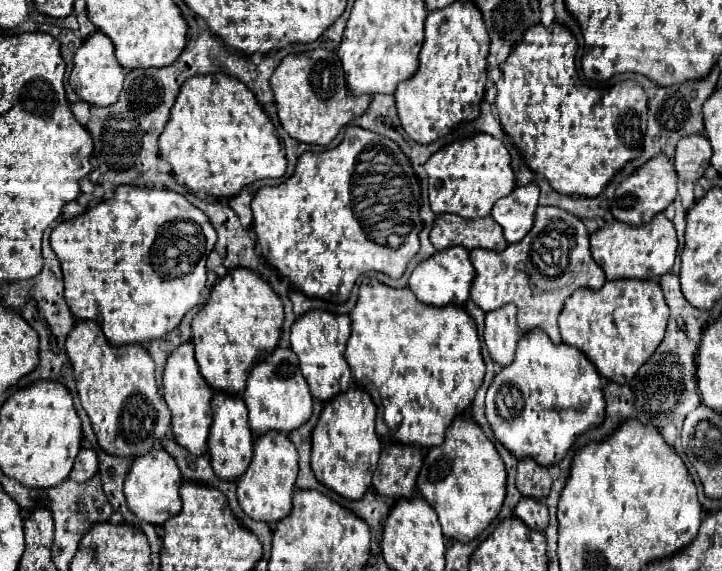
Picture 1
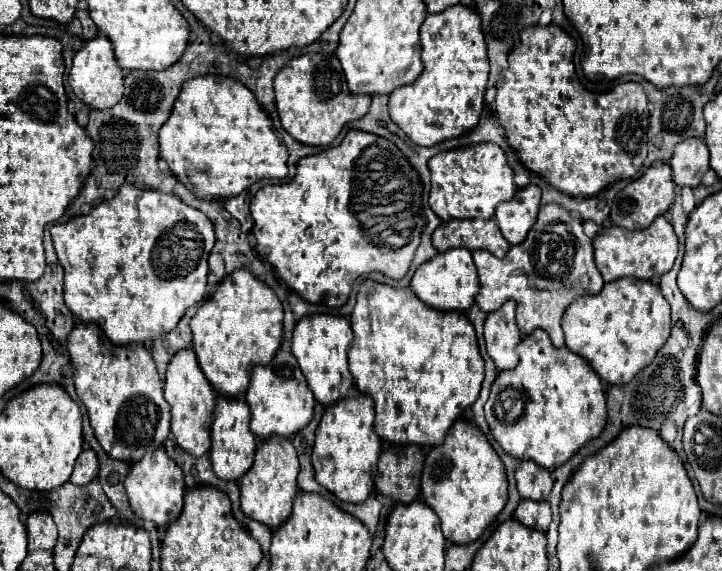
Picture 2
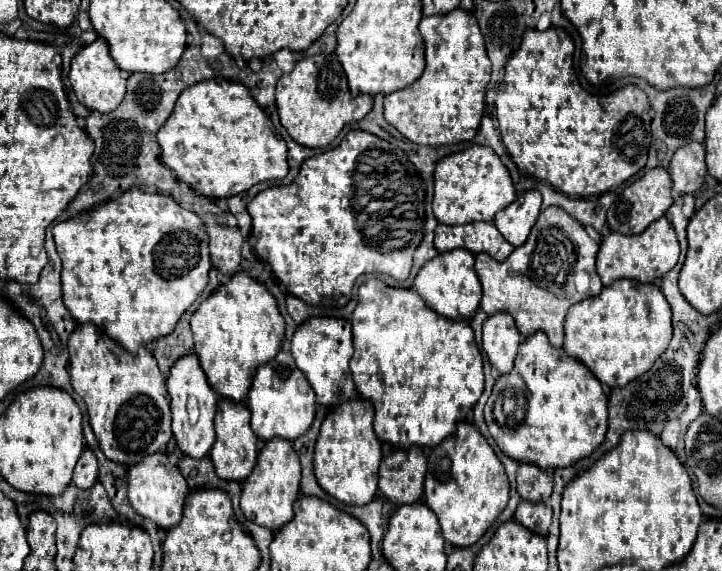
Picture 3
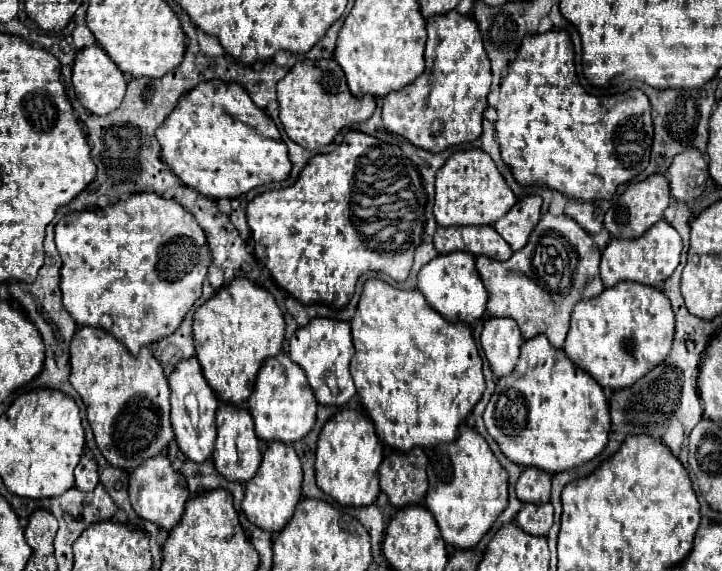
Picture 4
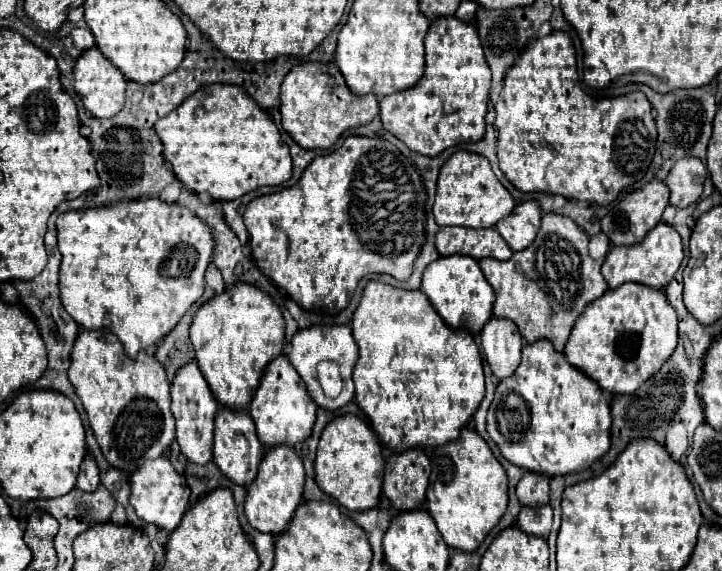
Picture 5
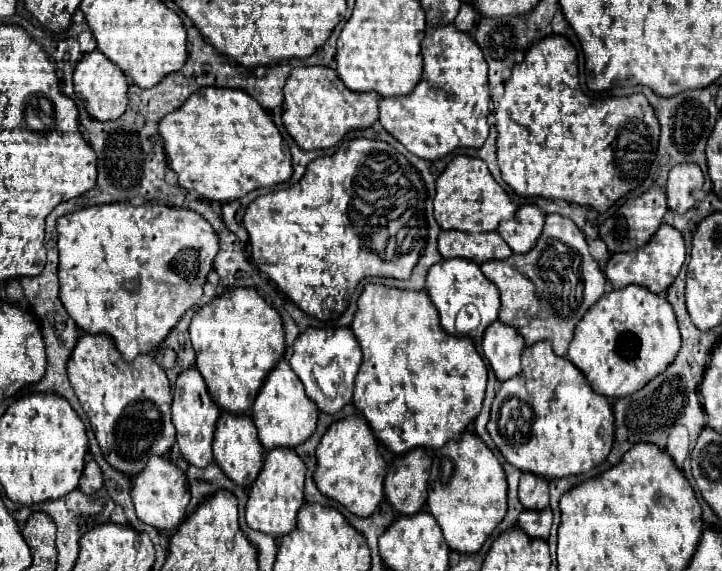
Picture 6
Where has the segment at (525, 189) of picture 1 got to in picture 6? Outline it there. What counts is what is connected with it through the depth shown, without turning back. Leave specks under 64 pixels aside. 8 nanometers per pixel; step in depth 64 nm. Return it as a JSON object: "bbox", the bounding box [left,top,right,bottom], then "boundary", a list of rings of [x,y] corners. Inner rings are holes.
{"bbox":[498,204,544,252],"boundary":[[[524,204],[516,210],[516,214],[510,220],[504,220],[498,226],[500,236],[504,234],[504,242],[516,250],[516,252],[528,252],[542,230],[544,224],[544,212],[536,204]]]}

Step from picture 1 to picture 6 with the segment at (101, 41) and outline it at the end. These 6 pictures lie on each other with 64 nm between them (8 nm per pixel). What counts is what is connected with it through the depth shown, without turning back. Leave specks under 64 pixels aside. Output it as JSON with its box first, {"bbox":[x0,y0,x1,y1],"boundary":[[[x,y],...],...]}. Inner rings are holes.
{"bbox":[74,50,128,122],"boundary":[[[98,50],[88,52],[76,64],[76,70],[74,70],[74,92],[78,96],[82,96],[88,114],[92,118],[96,118],[96,120],[102,120],[102,122],[122,116],[122,112],[128,106],[128,96],[126,96],[128,78],[126,78],[126,74],[114,62],[110,62],[106,56],[102,56],[102,52],[98,52]]]}

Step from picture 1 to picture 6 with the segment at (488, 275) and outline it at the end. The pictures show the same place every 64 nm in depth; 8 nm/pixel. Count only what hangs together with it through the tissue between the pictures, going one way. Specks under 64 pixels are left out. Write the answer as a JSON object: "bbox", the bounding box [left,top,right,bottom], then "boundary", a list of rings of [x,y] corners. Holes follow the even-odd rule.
{"bbox":[480,214,606,356],"boundary":[[[560,214],[546,216],[542,234],[530,252],[512,254],[508,260],[488,260],[480,268],[488,276],[488,280],[494,282],[496,288],[500,290],[498,320],[514,326],[524,336],[528,346],[536,344],[538,340],[550,340],[558,356],[566,356],[566,350],[568,350],[568,344],[572,340],[578,320],[606,292],[606,278],[600,270],[600,264],[588,252],[588,242],[586,242],[584,232],[570,218],[564,218]]]}

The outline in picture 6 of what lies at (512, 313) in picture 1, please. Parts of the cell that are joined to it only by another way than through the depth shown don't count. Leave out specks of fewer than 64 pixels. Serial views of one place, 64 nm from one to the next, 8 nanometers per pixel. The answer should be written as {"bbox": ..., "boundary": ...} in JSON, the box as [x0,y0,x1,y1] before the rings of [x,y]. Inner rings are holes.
{"bbox":[482,322,524,382],"boundary":[[[492,322],[482,340],[482,350],[500,382],[516,376],[520,372],[520,354],[524,348],[524,338],[514,326]]]}

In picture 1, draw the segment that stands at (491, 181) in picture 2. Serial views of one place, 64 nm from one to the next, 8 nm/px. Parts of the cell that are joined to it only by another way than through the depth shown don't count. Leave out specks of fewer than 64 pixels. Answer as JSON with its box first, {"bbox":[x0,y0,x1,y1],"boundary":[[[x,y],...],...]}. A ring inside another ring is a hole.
{"bbox":[424,132,516,218],"boundary":[[[474,132],[464,140],[442,146],[428,158],[424,168],[430,178],[430,208],[436,214],[450,212],[462,218],[484,218],[490,214],[496,200],[510,194],[516,186],[506,146],[484,132]]]}

